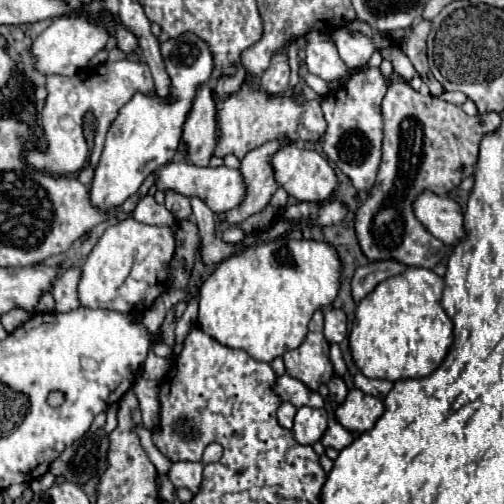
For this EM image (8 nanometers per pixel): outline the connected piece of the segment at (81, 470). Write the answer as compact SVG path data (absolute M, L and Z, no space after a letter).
M88 432L72 446L68 446L58 460L50 466L54 476L62 476L68 482L78 486L86 484L92 474L102 474L106 470L106 456L108 456L108 434L102 432Z

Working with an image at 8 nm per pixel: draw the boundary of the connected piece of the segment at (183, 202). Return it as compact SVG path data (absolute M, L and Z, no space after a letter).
M164 192L166 196L166 208L178 218L178 220L188 220L190 214L192 214L192 208L190 208L190 200L182 194L176 194L176 192Z

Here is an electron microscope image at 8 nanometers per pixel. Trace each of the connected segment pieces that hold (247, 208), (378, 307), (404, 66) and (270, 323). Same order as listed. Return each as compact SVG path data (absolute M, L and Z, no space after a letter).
M274 140L274 142L266 142L254 150L250 150L242 162L240 162L240 174L244 178L244 186L246 186L246 196L244 200L222 214L222 218L228 224L240 224L244 222L248 216L258 214L264 210L264 206L270 202L272 194L276 192L278 184L274 180L274 170L270 168L270 156L282 146L286 144L286 140Z
M414 266L404 274L392 276L380 282L366 298L362 298L354 310L354 322L350 330L350 352L360 368L360 372L368 378L384 378L390 382L404 380L404 378L422 378L432 374L444 360L452 340L452 320L446 316L440 300L442 300L444 278L434 274L428 268Z
M394 48L394 50L384 50L384 58L388 58L388 60L392 62L394 70L396 70L402 78L410 80L410 78L418 76L418 74L416 74L416 70L414 70L414 66L410 64L408 56L406 56L400 48Z
M276 238L274 242L250 246L220 262L220 266L216 266L202 284L198 326L222 346L244 350L258 362L272 362L274 358L302 344L314 310L328 306L336 298L340 270L338 254L326 242Z

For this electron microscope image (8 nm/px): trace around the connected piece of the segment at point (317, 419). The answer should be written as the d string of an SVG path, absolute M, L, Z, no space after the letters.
M310 406L298 408L292 428L296 442L304 446L318 442L326 430L326 424L328 424L328 414L324 408L310 408Z

